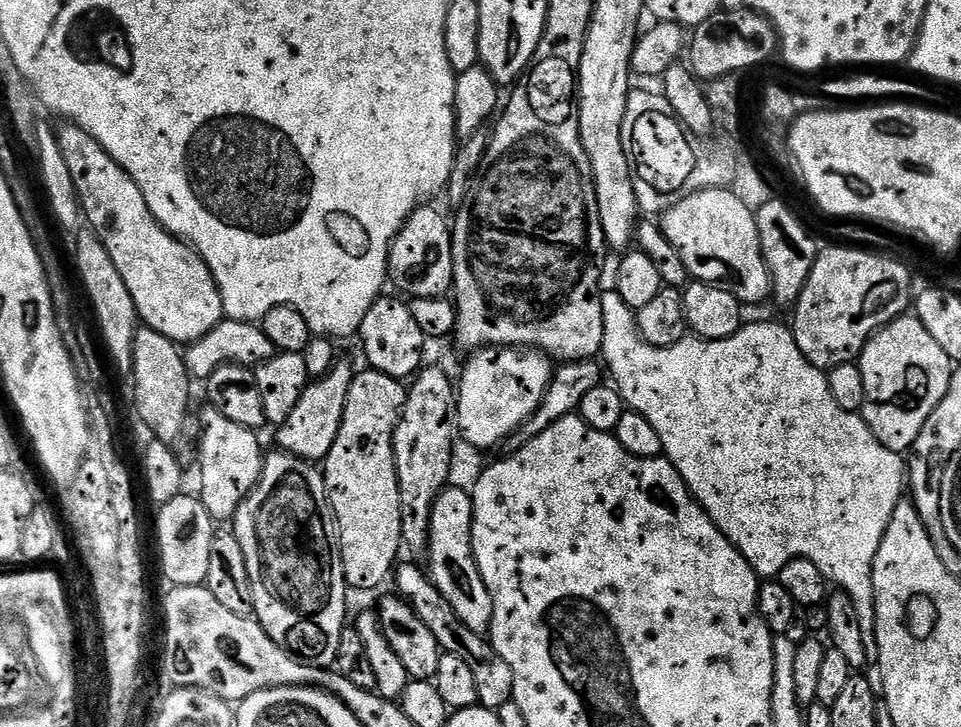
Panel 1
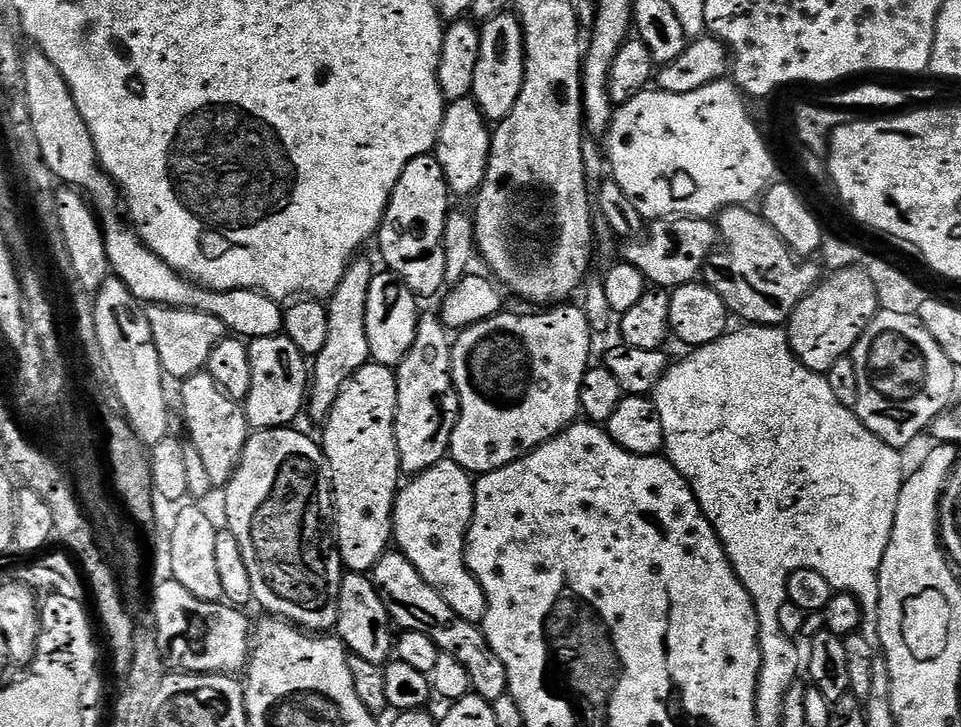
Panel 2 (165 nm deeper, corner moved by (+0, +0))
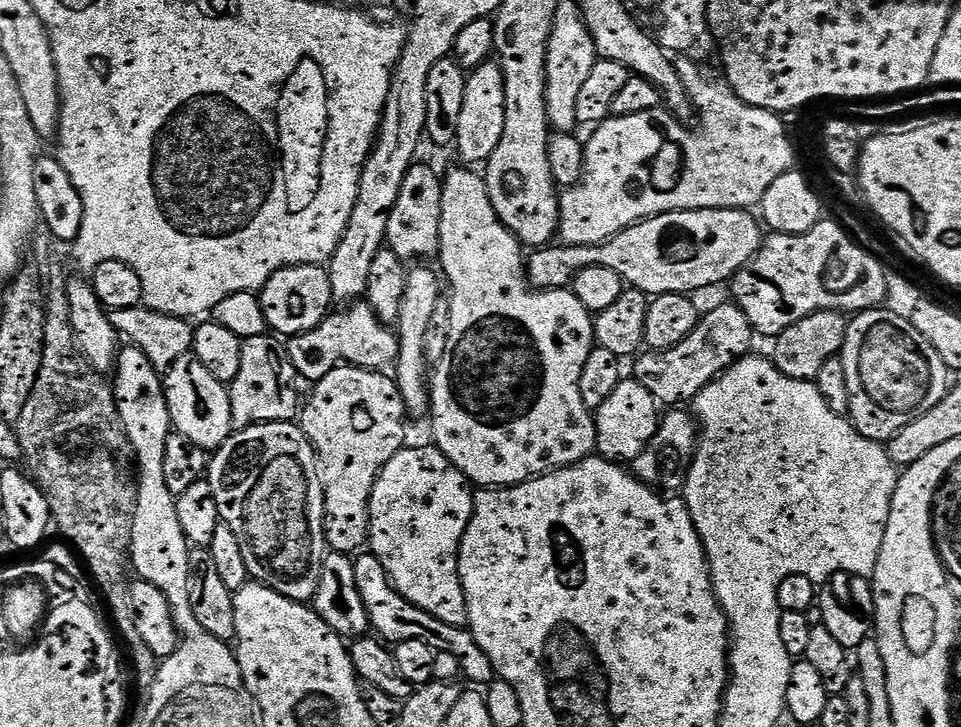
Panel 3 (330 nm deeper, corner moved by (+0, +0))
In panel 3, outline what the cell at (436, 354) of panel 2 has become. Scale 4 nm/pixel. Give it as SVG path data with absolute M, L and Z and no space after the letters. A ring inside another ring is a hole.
M412 266L408 268L408 277L406 278L406 294L402 294L402 306L400 307L400 316L396 319L394 331L400 341L398 354L394 361L394 379L398 390L404 399L404 410L409 417L420 420L429 415L432 411L432 393L430 391L430 365L426 358L426 333L430 327L430 321L434 318L434 310L442 303L440 296L440 284L442 288L442 276L435 267L432 266Z

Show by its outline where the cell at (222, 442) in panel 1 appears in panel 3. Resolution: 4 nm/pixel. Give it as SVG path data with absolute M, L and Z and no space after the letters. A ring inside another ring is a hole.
M195 354L178 358L171 370L163 373L162 379L173 429L206 450L222 447L234 431L229 389L218 382L218 378L214 378L214 374L210 374L202 362L198 362Z

